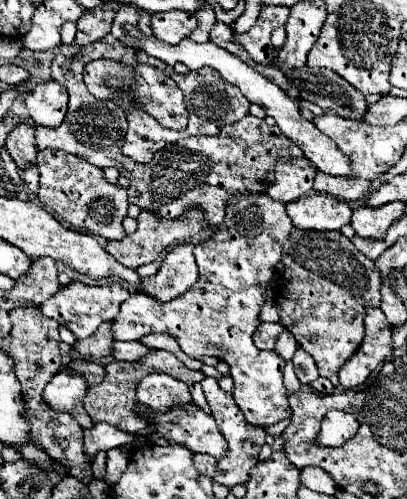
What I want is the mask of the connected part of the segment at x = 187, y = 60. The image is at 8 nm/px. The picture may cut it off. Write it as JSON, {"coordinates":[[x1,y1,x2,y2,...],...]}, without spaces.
{"coordinates":[[125,24,125,26,123,26,123,34,125,34,125,38,119,40,123,46,129,46,129,48,139,50,139,52,145,52,145,54,149,54,149,56,153,56,153,58,159,58,161,62,165,62,165,64,169,64,169,66,175,66,177,62,181,62,181,64,185,64,189,70,201,70,203,66,217,70,217,72,221,74,221,78,227,80,227,82,231,82,231,84,235,84,249,102,261,106,261,108,267,112,267,116,275,118,275,122,277,122,277,126,281,128,281,132,283,132,289,140,293,140,293,142,303,150,303,156,309,158,321,172,325,172,325,174,329,174,329,176,351,174,351,162,347,162,347,156,335,146,335,142,333,142,331,138,327,138,325,134,321,134,309,120,301,118,297,102,291,100,275,82,263,78,259,72,255,72,251,66,247,66,245,62,241,62,237,56,233,56,233,54,229,54,227,50,215,46,213,42,199,44,199,42,193,42,191,38,185,38,185,40,181,40,177,46,171,46,171,44,165,44,165,42,157,40,155,36,143,36,143,32,139,30,139,26,133,26,133,24]]}

